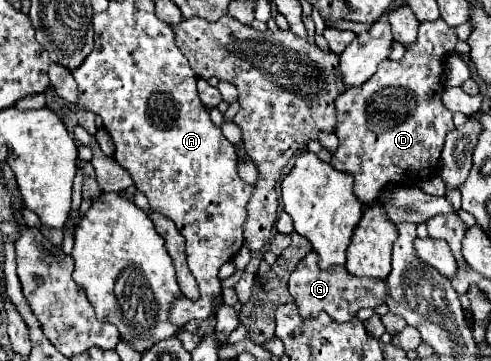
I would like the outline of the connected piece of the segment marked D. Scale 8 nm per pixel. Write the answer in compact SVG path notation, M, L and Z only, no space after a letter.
M443 19L433 23L425 21L419 25L417 43L407 47L401 61L385 59L379 63L377 73L359 87L351 87L341 93L335 101L337 105L337 137L339 149L331 157L331 167L353 175L353 193L363 205L371 205L381 195L387 185L417 185L423 177L435 174L439 169L441 149L445 145L445 135L455 129L453 113L447 111L441 103L443 83L441 73L445 67L445 57L449 51L455 51L457 35Z

